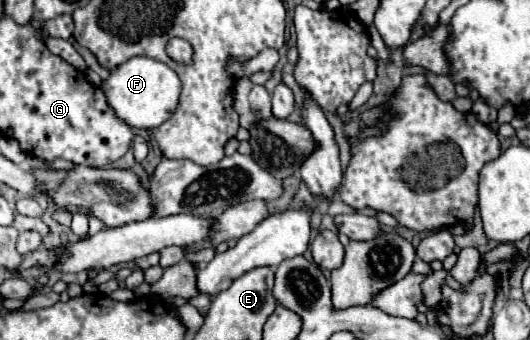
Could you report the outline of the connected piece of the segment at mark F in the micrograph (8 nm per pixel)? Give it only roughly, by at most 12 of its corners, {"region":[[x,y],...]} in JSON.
{"region":[[137,56],[101,90],[133,128],[157,128],[177,108],[181,82]]}

